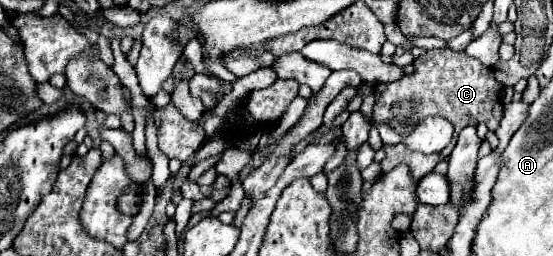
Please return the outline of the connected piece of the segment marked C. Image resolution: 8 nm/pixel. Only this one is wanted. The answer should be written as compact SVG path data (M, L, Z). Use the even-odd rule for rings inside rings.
M452 49L427 50L424 55L414 61L414 65L416 70L412 75L406 75L394 83L376 85L376 89L374 89L374 95L376 95L374 121L384 121L384 123L390 121L392 119L392 103L416 99L422 91L422 105L414 105L414 109L420 113L420 117L440 115L440 117L446 117L448 121L452 121L454 137L466 125L486 123L490 131L494 131L500 125L502 109L504 109L502 101L500 101L502 85L494 79L494 71L490 67L482 65L478 59L474 59L466 53L456 53Z

